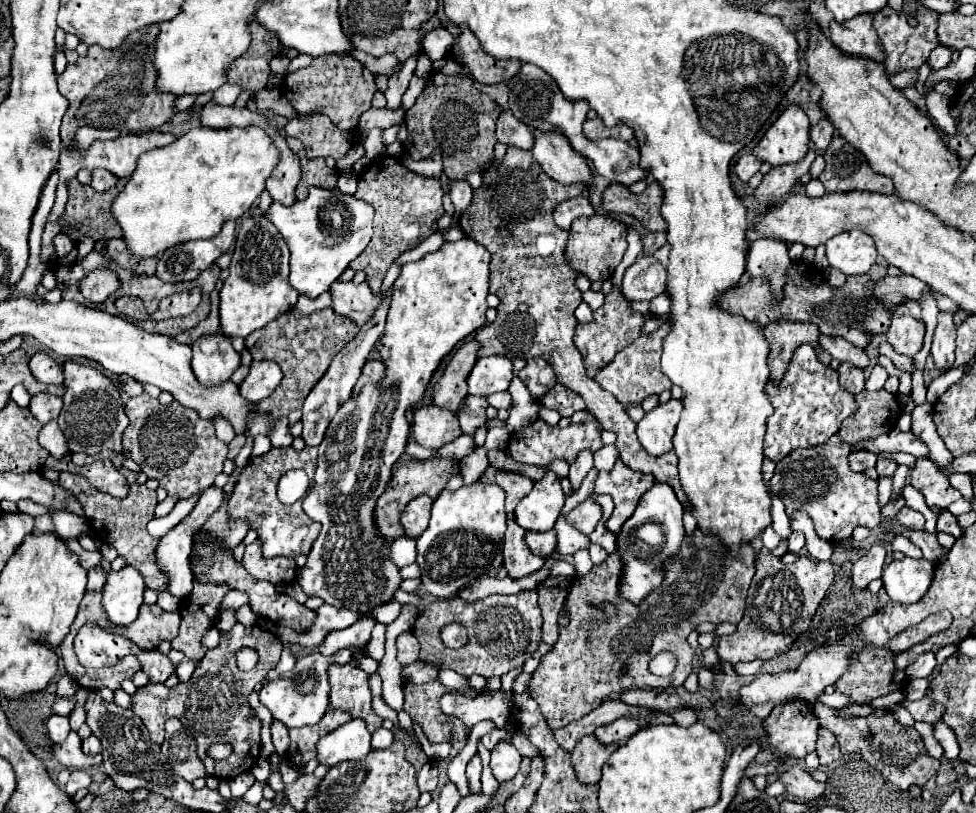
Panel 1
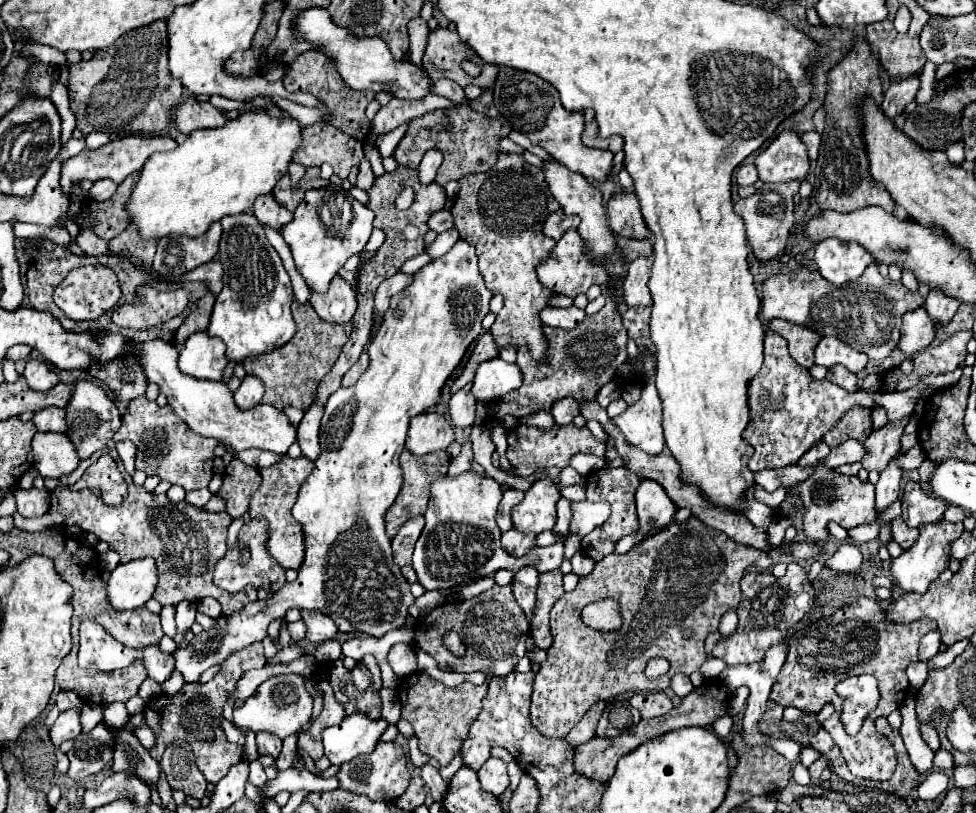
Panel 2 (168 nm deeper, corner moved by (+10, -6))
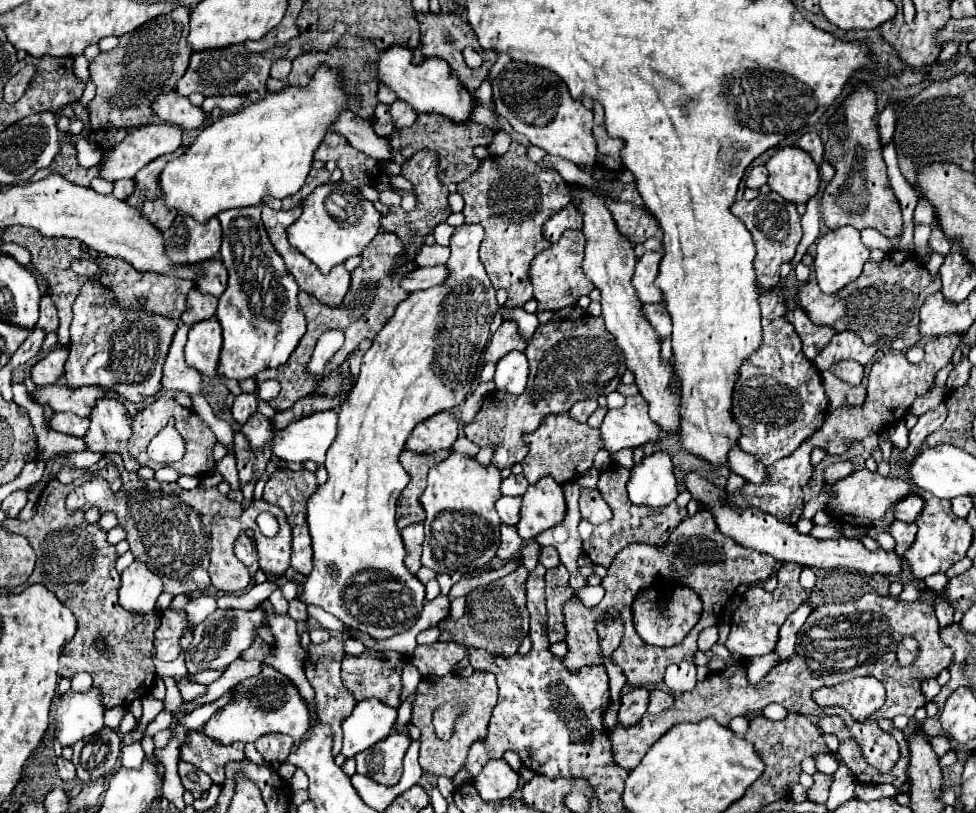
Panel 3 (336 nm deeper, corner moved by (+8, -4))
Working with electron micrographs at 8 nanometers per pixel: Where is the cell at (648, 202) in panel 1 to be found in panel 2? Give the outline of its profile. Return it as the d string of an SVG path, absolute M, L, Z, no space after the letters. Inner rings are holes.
M633 192L613 194L607 204L607 218L609 218L609 228L619 236L637 240L651 236L651 230L647 228L641 216L639 198Z

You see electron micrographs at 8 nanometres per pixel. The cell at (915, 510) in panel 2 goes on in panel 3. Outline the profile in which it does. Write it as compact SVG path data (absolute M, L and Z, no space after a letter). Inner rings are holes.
M909 494L907 498L899 500L893 506L893 516L895 520L901 520L901 522L915 522L921 510L923 510L923 500L917 494Z

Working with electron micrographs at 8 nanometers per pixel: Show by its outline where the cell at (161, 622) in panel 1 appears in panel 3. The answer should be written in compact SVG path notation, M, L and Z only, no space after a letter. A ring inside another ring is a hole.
M87 472L71 484L51 480L41 492L37 514L31 520L21 522L17 518L7 518L3 526L7 524L9 532L23 534L37 554L31 578L14 589L16 594L31 584L43 584L49 592L61 598L77 618L77 632L59 658L59 674L71 678L73 674L87 670L93 676L93 686L101 688L105 706L113 708L129 706L135 698L143 698L151 692L155 682L151 650L161 618L157 610L153 610L153 614L133 614L119 604L120 574L115 570L115 546L107 542L107 532L99 528L99 524L89 524L83 518L81 510L65 508L67 494L93 476L99 476L99 472ZM99 636L105 648L95 646Z

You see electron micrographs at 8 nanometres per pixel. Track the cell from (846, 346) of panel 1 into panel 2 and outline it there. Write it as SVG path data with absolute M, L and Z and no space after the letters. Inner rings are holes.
M821 338L821 342L815 348L815 364L821 364L827 368L841 364L849 368L853 374L857 374L865 368L867 360L869 358L863 352L853 350L851 346L847 346L845 342L837 338Z

